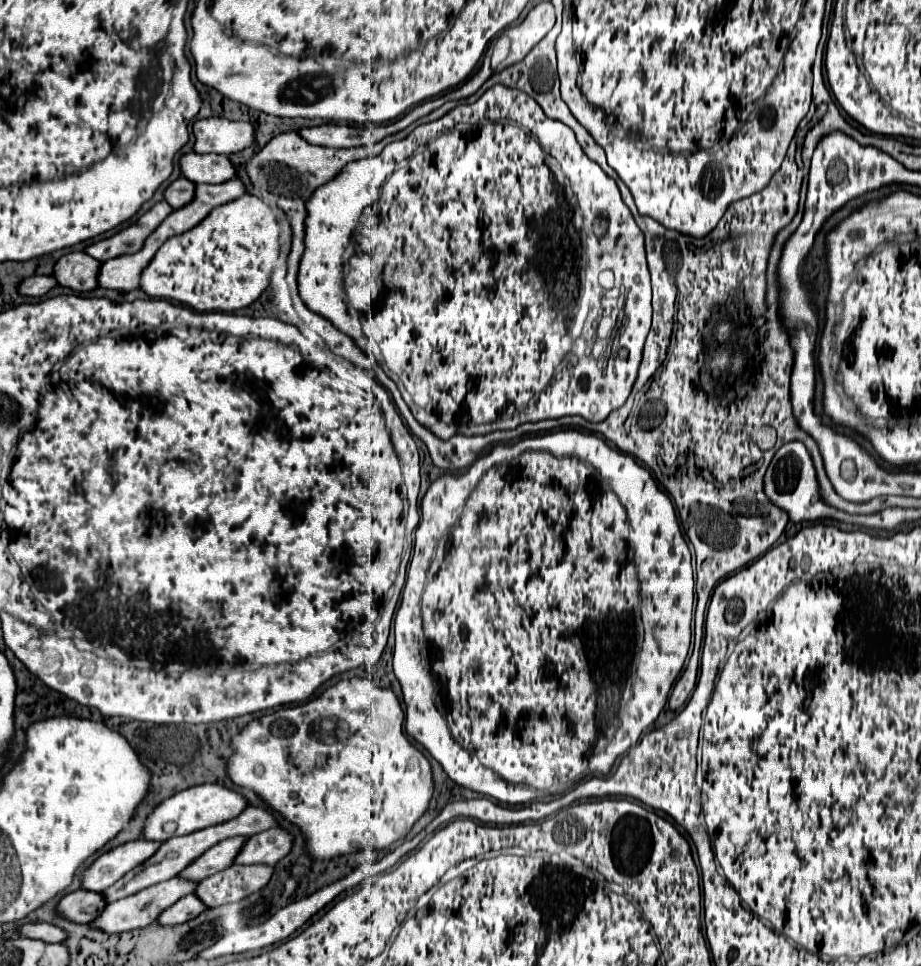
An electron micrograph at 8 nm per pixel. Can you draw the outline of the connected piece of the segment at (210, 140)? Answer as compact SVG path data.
M208 117L194 123L194 151L230 155L248 147L254 139L254 129L244 121L228 121L222 117Z

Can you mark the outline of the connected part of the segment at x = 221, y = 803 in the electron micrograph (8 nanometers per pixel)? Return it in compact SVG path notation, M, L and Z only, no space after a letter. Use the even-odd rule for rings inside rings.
M198 785L190 787L186 791L180 791L168 799L164 799L158 807L154 807L144 823L142 839L146 841L166 841L178 835L188 835L198 829L206 829L212 825L218 825L222 821L234 819L242 809L246 807L246 799L222 785Z

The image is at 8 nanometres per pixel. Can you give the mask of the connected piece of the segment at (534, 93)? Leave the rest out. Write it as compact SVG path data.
M552 47L552 49L534 49L534 51L530 51L530 53L526 55L526 59L524 59L524 67L508 67L508 69L504 69L504 71L492 75L474 95L467 99L446 102L448 103L448 111L446 111L446 113L459 104L471 104L476 102L487 89L497 83L506 85L506 87L520 89L520 91L528 93L530 97L534 97L534 101L540 103L540 107L544 109L544 113L546 113L548 117L562 121L564 125L568 125L568 127L576 133L576 139L578 139L578 143L580 143L582 147L594 147L594 145L596 145L594 139L590 139L590 135L586 133L586 129L580 127L580 125L576 123L576 119L570 115L570 109L566 107L566 103L560 99L560 91L558 91L560 85L558 85L558 73L556 73L556 55L554 55L554 47Z

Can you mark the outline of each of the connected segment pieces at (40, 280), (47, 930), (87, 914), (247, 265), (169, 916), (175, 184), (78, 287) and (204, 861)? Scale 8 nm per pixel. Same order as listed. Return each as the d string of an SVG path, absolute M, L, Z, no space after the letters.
M28 277L28 279L22 279L20 281L18 293L20 295L30 295L30 297L42 297L54 285L56 285L56 281L52 277Z
M26 923L18 927L18 933L22 937L30 937L30 939L42 939L46 943L60 943L66 935L62 929L48 925L48 923Z
M74 891L66 893L60 903L56 905L56 911L60 917L74 921L74 923L90 923L90 919L96 919L98 911L102 911L106 903L102 903L100 893L92 891Z
M242 195L226 205L210 211L196 227L166 239L166 243L156 251L152 261L144 267L140 275L140 289L152 299L168 299L188 305L200 313L222 311L230 313L254 303L260 293L268 287L268 277L278 259L278 235L280 227L274 219L272 209L254 195Z
M184 895L182 899L178 899L174 905L170 905L168 909L164 909L158 915L158 923L160 925L178 925L178 923L186 923L190 919L194 919L196 915L200 915L206 907L202 905L202 901L196 895Z
M178 177L166 187L164 201L174 209L174 207L182 207L182 203L190 203L190 195L194 195L194 183L184 177Z
M82 251L68 253L56 261L54 279L60 285L70 287L74 291L90 291L90 289L98 287L98 283L96 283L98 267L100 267L100 261L96 261L94 257L90 257Z
M242 837L224 839L222 843L210 847L206 853L202 853L198 859L194 859L178 877L198 883L198 881L230 867L232 861L234 861L234 855L238 853L238 847L242 847L244 841L246 839L242 839Z

